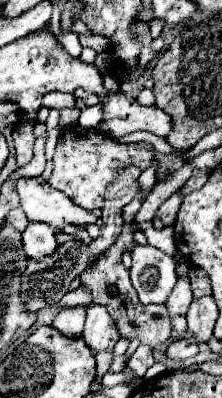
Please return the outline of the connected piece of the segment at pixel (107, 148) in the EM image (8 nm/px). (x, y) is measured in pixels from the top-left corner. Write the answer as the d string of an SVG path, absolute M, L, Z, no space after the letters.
M74 126L70 132L62 128L54 152L54 172L50 174L48 182L52 188L64 192L70 200L74 200L74 204L82 206L84 210L96 210L104 206L104 190L120 170L124 170L126 166L140 166L142 170L146 170L152 160L154 150L146 142L120 144L94 128L86 130L82 126Z

